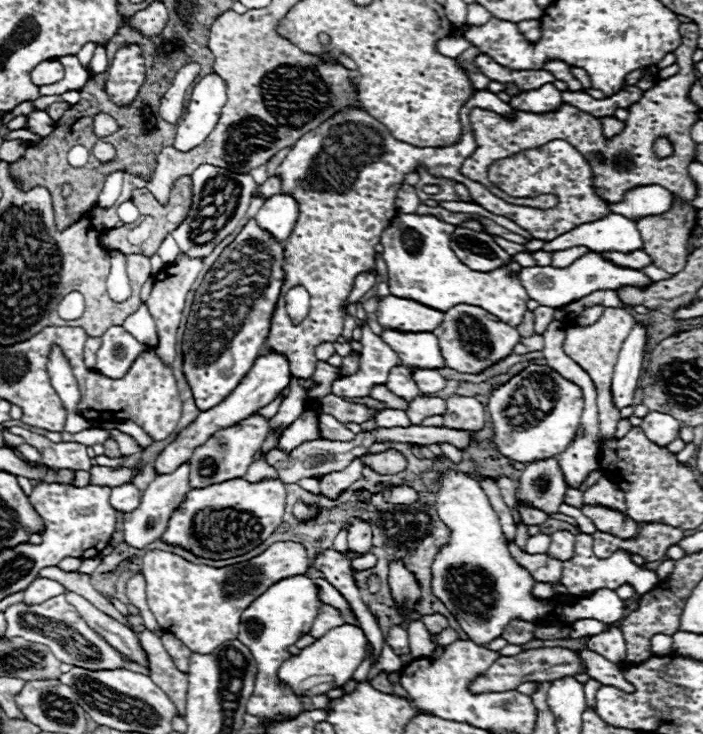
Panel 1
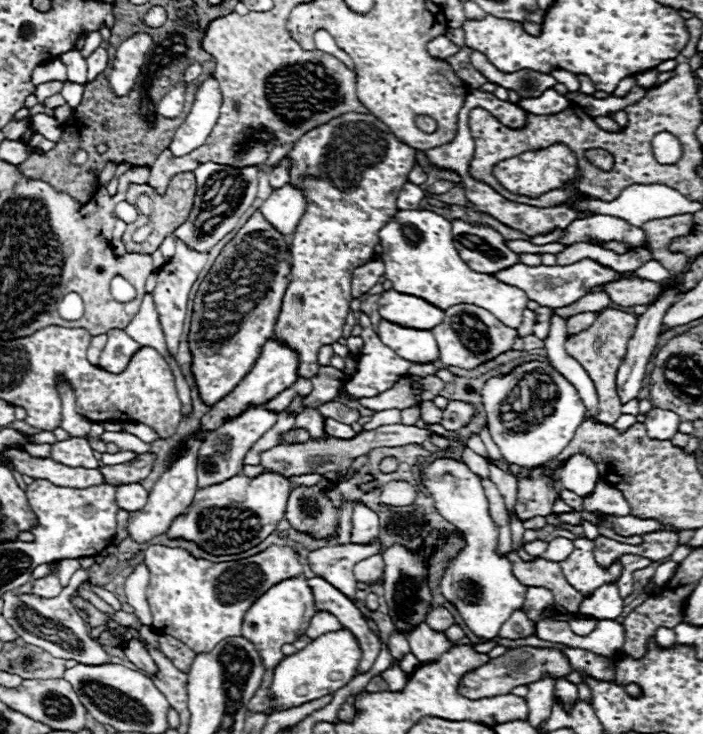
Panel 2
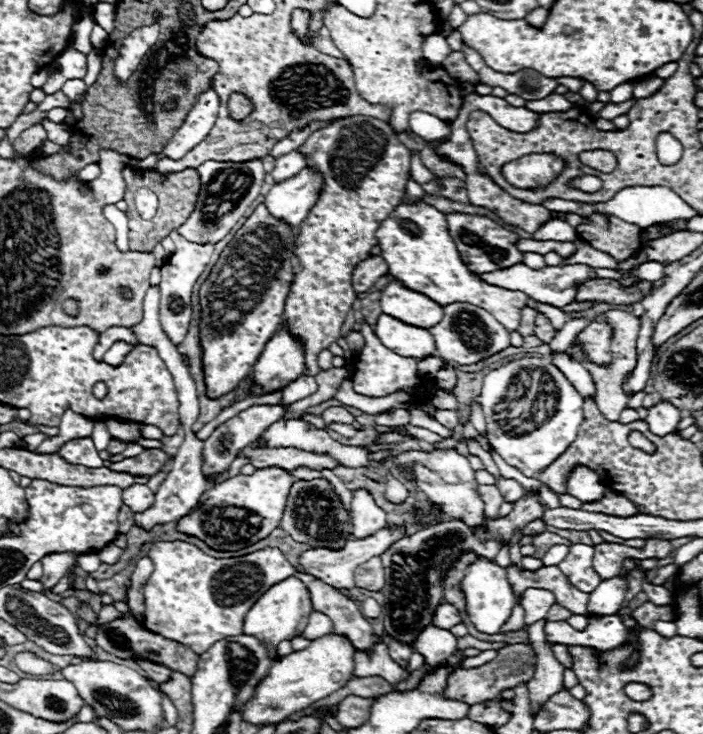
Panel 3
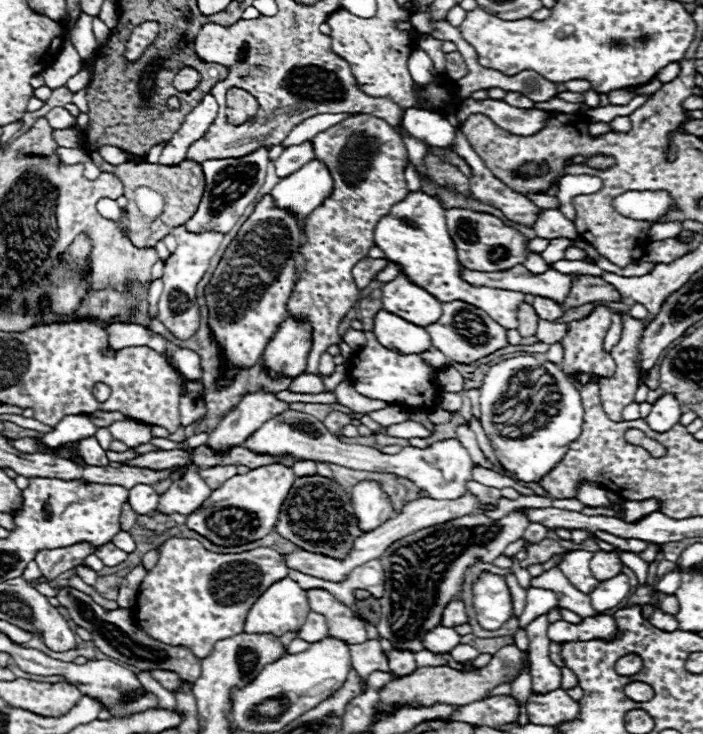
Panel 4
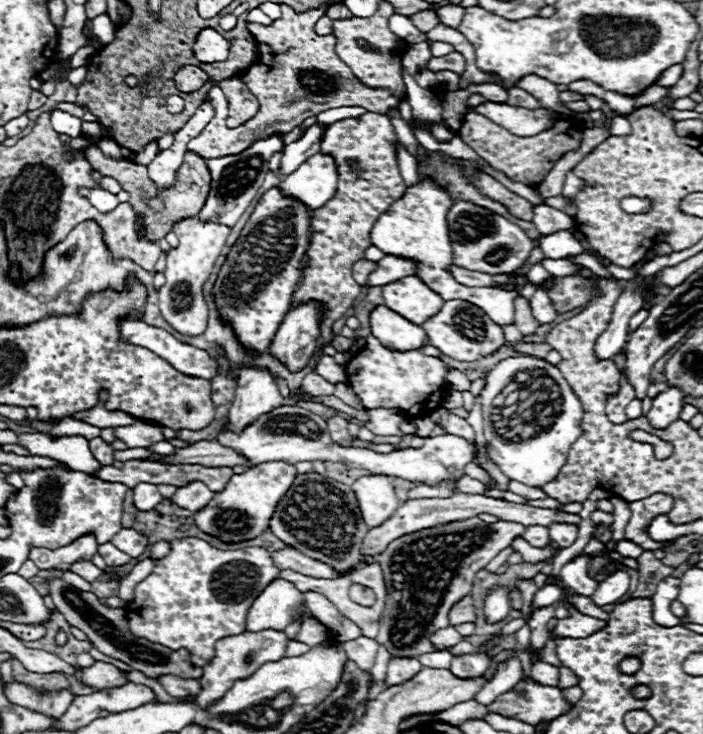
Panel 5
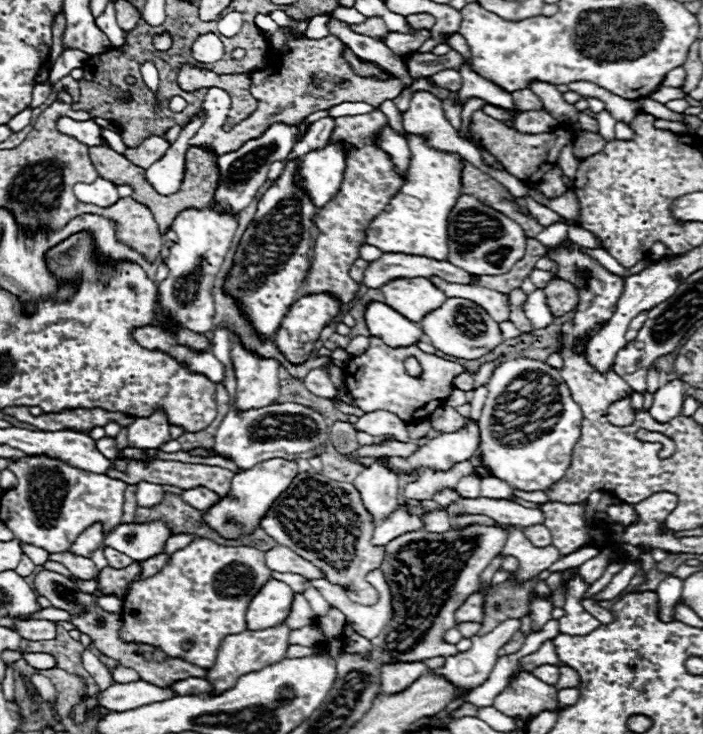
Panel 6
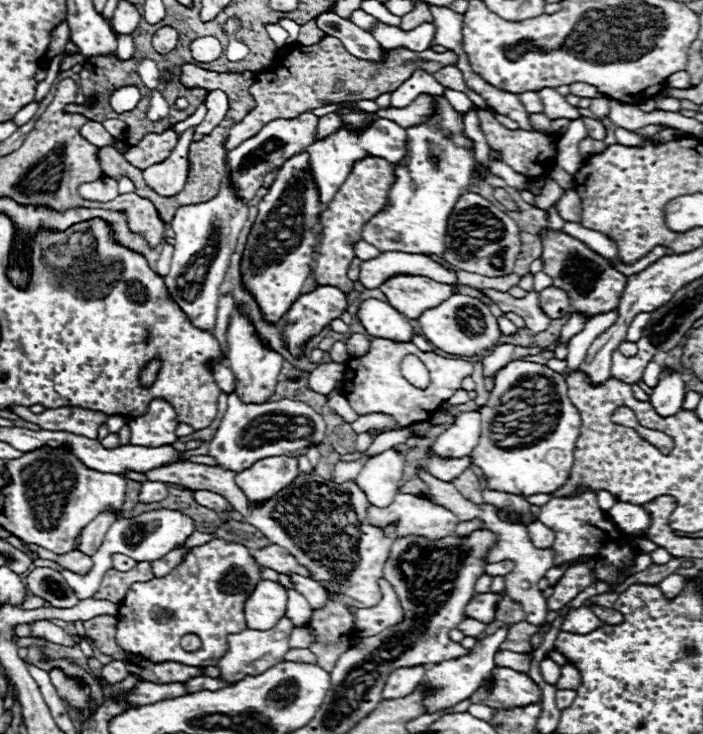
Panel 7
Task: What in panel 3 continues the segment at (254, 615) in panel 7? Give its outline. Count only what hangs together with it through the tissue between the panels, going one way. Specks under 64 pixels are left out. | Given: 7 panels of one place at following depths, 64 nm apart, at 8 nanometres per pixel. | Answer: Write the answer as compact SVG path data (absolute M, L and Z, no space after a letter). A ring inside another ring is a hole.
M286 578L286 580L278 582L276 586L272 586L270 590L266 590L266 594L262 598L258 598L256 604L248 610L248 614L244 618L244 634L256 636L260 642L264 642L268 646L270 658L278 658L278 652L276 652L278 642L300 636L304 632L304 628L308 624L308 616L312 612L314 612L314 608L312 608L312 600L310 600L310 592L308 592L306 584L298 578Z

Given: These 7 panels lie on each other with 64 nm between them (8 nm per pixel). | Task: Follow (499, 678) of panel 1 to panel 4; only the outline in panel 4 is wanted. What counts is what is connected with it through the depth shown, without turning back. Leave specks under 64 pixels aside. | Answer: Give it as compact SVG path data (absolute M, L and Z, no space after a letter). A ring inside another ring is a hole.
M514 644L500 648L490 664L472 670L472 672L460 672L454 670L450 666L426 666L426 668L416 668L412 674L402 676L402 678L394 678L392 682L386 684L386 688L380 692L380 702L376 704L376 712L380 710L388 710L388 706L394 706L394 702L420 702L424 706L432 706L432 702L448 702L448 704L470 704L470 702L478 702L484 700L488 696L488 692L492 688L496 688L498 684L504 682L514 682L520 674L522 668L530 666L530 654L528 652L520 652Z

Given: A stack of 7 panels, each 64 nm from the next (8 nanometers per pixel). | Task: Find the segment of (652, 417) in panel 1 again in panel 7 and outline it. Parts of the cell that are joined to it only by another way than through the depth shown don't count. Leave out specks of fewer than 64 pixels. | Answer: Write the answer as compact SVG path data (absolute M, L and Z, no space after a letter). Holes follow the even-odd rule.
M670 372L668 378L660 380L650 396L650 404L654 410L666 418L682 410L682 402L686 396L686 384L678 372Z

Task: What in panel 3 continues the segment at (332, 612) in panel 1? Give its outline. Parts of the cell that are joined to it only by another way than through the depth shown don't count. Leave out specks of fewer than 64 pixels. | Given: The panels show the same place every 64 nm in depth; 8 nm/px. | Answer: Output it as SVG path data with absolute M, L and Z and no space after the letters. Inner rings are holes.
M312 612L312 618L308 618L308 626L304 630L304 638L316 640L316 638L332 634L332 632L334 632L332 620L322 612Z

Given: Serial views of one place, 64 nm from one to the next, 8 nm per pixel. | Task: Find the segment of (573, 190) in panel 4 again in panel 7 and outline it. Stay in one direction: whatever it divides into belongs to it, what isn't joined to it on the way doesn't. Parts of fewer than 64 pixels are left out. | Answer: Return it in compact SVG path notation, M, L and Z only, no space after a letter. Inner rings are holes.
M572 120L568 130L564 132L564 136L558 142L558 156L556 156L556 164L566 170L568 174L576 174L582 166L582 156L578 154L578 144L580 140L586 136L586 128L582 124L582 120Z

